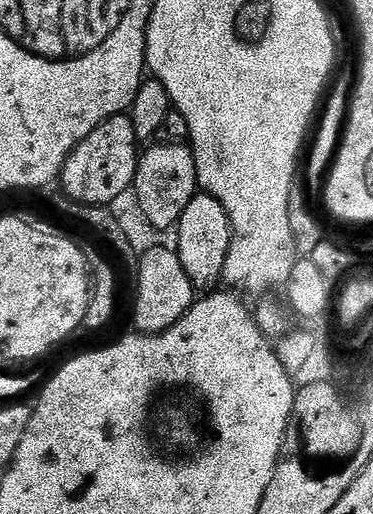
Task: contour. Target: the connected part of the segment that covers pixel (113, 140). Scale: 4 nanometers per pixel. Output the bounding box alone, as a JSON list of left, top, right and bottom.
[60,113,140,207]

